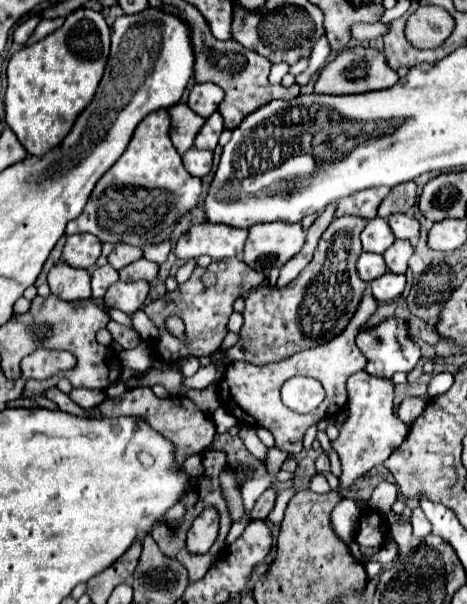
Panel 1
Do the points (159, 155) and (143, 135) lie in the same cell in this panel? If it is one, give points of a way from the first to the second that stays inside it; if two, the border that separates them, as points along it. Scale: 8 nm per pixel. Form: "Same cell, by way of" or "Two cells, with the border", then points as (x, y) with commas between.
Same cell, by way of (152, 152)

